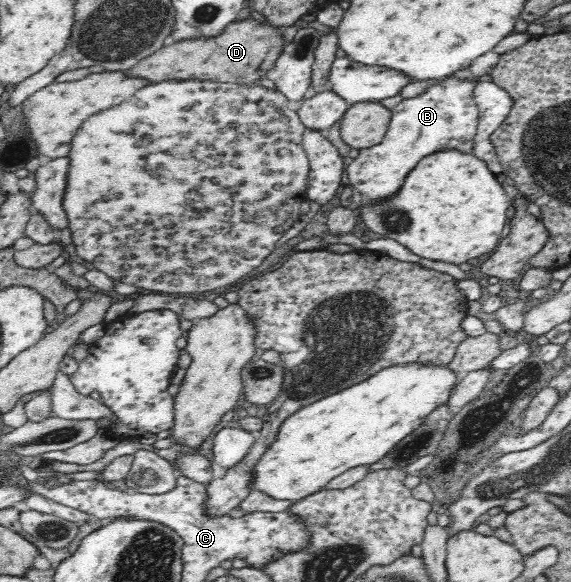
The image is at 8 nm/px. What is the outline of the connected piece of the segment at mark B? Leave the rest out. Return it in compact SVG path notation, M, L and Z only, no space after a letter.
M454 76L443 78L429 86L417 97L403 98L392 109L392 116L381 143L359 149L359 155L347 167L350 185L364 197L364 203L376 202L392 196L407 173L423 157L444 149L457 149L463 153L473 153L477 133L479 112L473 93L475 82Z

